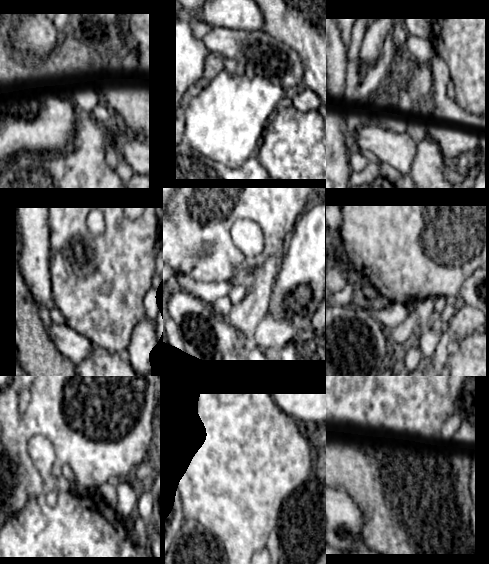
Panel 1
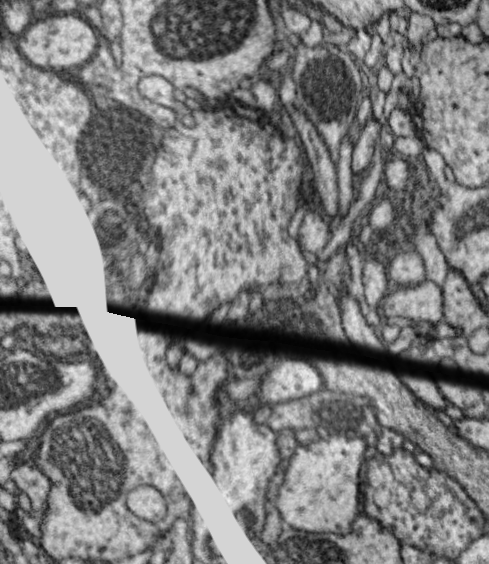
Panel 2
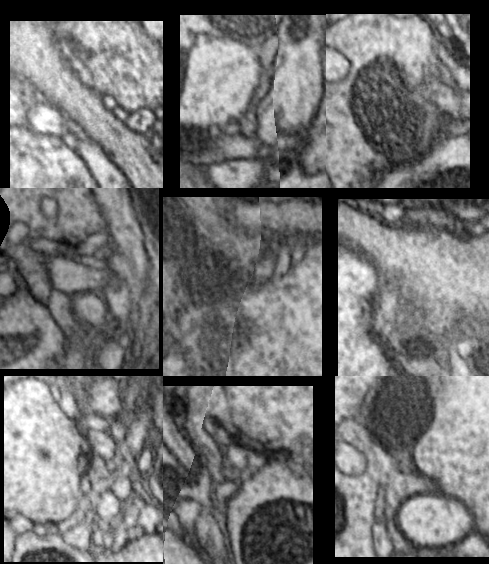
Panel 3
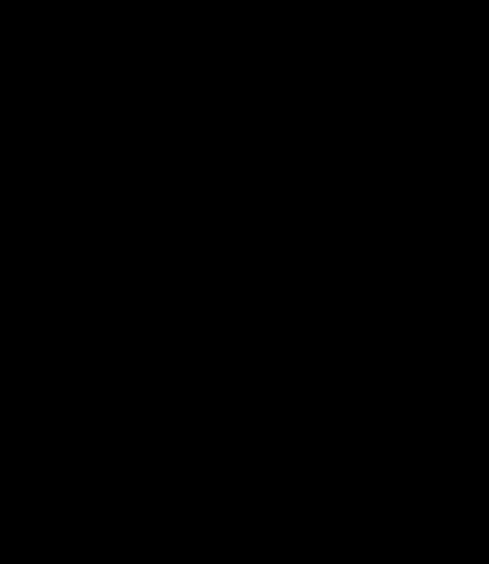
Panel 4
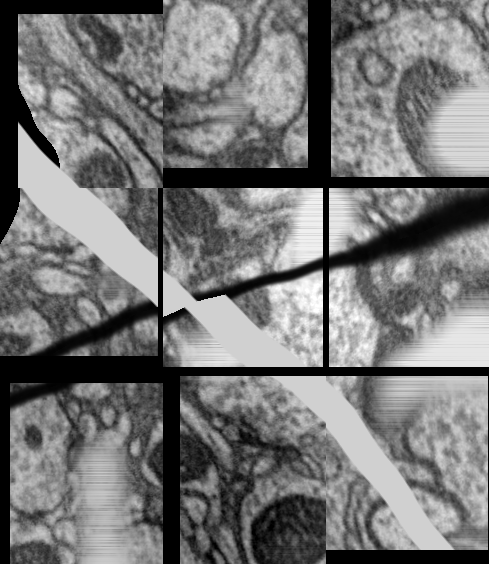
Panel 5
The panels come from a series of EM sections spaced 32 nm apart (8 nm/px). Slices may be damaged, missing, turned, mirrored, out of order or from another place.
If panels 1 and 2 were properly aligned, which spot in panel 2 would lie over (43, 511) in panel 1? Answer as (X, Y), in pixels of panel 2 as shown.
(185, 134)

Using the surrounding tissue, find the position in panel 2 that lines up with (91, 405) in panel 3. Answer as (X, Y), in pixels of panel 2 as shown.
(412, 165)

